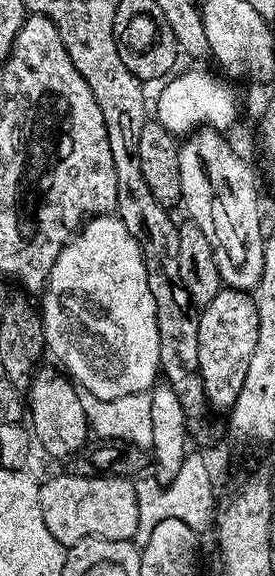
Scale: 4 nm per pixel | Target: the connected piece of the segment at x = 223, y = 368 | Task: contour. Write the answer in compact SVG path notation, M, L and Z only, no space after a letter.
M222 288L210 304L199 311L198 320L198 364L200 379L204 381L204 396L213 411L231 411L238 400L238 392L242 392L242 380L246 380L246 368L250 368L250 356L258 344L258 308L255 297L246 290L230 290Z

